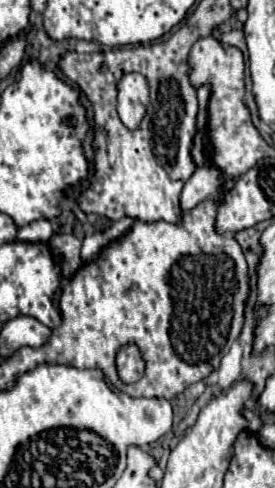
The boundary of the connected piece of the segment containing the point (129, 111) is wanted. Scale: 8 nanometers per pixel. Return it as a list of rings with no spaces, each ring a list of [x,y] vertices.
[[[128,73],[118,81],[118,111],[128,129],[136,129],[146,113],[148,83],[138,73]]]

